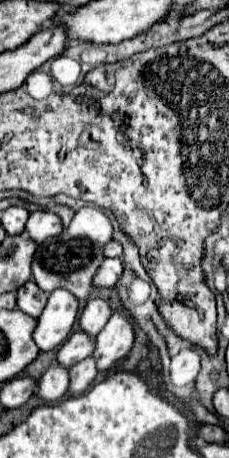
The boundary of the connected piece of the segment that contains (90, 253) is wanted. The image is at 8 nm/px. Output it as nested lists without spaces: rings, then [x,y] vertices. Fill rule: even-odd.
[[[82,207],[72,223],[58,235],[38,245],[32,261],[32,277],[40,289],[52,293],[62,287],[68,289],[76,299],[86,299],[94,289],[94,275],[104,261],[104,245],[112,241],[112,223],[98,207]]]

